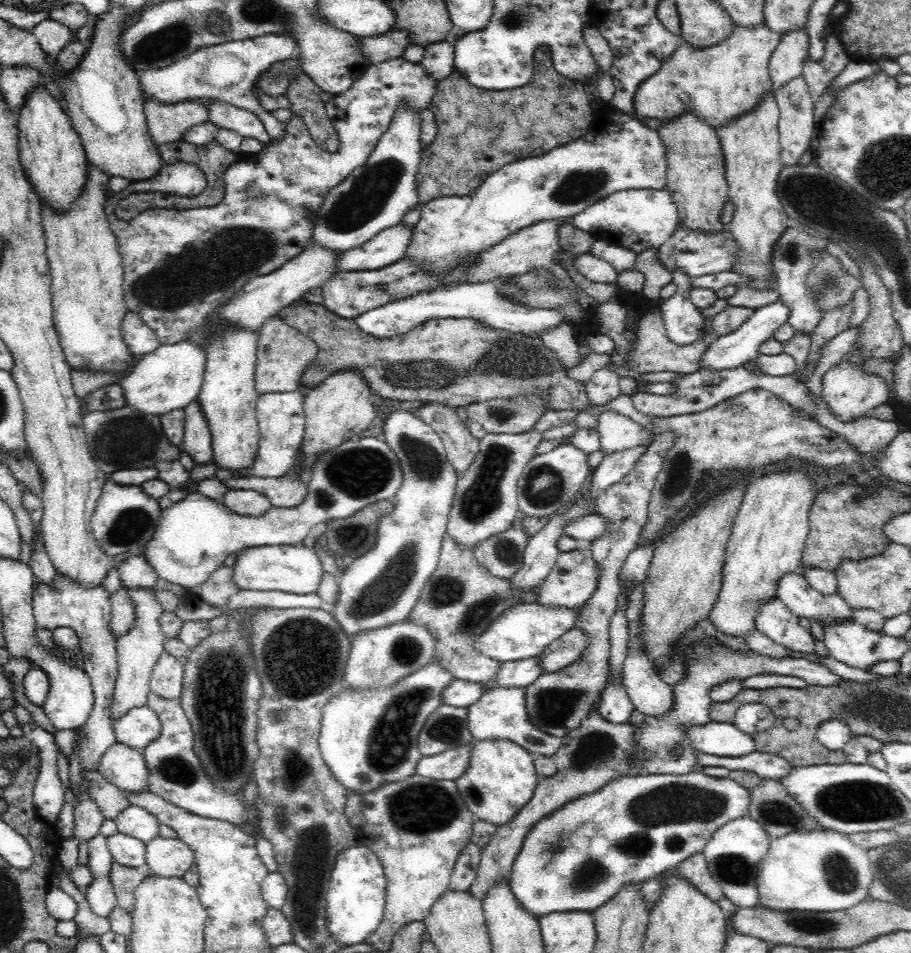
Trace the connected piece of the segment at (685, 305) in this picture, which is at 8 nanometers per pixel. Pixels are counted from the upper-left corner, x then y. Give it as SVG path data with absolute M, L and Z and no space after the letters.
M677 268L672 270L671 275L677 292L662 303L656 303L656 306L662 315L668 338L674 344L684 346L704 336L704 319L689 298L693 288L691 276Z

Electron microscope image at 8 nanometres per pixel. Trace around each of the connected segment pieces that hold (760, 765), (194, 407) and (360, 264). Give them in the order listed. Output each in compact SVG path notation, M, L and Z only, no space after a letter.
M694 750L694 757L698 766L722 766L730 771L745 770L756 773L760 779L780 781L794 772L795 766L778 755L753 752L744 756L730 758L728 756L714 756Z
M199 400L188 403L185 410L185 438L181 450L191 454L195 465L206 464L213 460L212 434Z
M400 224L382 230L362 246L343 251L339 270L378 270L404 259L414 240L414 228L416 226Z

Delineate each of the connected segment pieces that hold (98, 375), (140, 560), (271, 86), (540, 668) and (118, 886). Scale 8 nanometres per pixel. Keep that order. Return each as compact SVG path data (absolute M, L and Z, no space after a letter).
M133 355L130 358L130 362L128 362L128 370L120 372L120 374L116 374L110 370L76 370L70 367L70 380L74 393L76 393L76 399L80 402L80 413L82 413L82 416L88 413L83 402L91 392L103 386L121 384L124 377L128 376L132 372L132 369L135 368L137 362L138 357Z
M143 553L131 554L118 564L121 586L126 588L152 588L159 574L148 564Z
M294 54L290 58L280 60L278 62L272 62L266 70L262 70L256 78L254 84L254 95L256 99L261 96L278 96L286 94L291 82L303 72L303 66L299 56Z
M542 654L538 655L536 659L529 661L516 660L514 662L502 663L500 674L490 682L483 686L485 691L492 690L494 686L523 686L526 688L533 684L545 674L544 665L542 665Z
M116 861L112 863L110 878L117 896L117 908L132 913L135 906L134 890L144 880L147 867L140 869L122 866Z

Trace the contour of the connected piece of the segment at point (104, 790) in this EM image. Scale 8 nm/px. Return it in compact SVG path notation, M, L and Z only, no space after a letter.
M101 775L93 776L95 776L95 781L90 793L95 798L95 802L99 804L105 818L115 820L118 814L131 805L130 801L124 792L108 783Z

